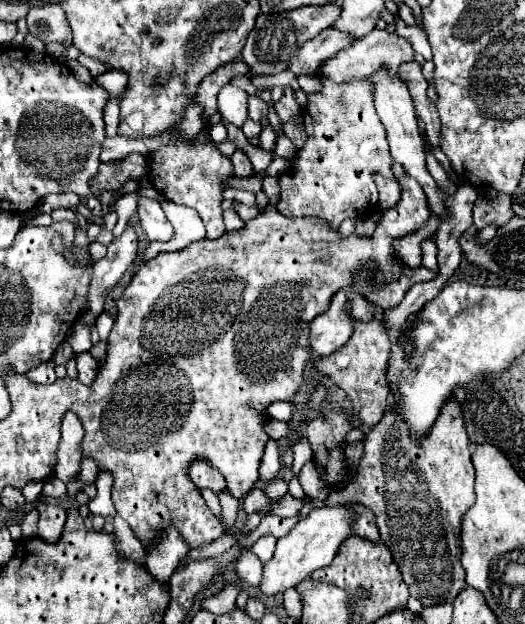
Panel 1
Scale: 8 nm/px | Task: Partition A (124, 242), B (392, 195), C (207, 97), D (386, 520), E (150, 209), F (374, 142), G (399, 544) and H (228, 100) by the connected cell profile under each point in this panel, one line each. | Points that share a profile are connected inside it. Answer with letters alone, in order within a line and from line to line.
A
B
C
D G
E
F
H

